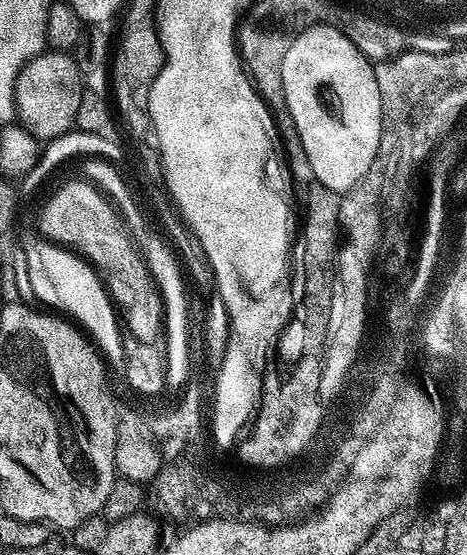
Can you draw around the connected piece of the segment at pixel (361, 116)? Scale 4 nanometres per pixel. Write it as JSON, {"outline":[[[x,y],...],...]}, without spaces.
{"outline":[[[323,25],[299,31],[290,42],[288,53],[284,53],[282,76],[288,111],[292,113],[292,121],[296,121],[296,131],[303,142],[312,170],[327,192],[342,193],[353,188],[354,179],[360,178],[362,171],[364,175],[364,165],[369,164],[372,157],[378,155],[381,101],[374,66],[375,64],[340,29]]]}

